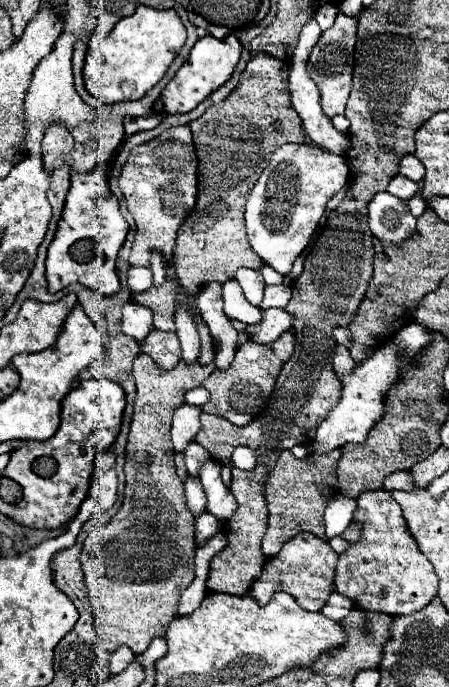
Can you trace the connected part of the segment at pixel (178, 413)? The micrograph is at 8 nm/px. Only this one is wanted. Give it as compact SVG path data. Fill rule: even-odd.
M183 404L173 414L173 426L171 426L171 440L175 446L175 452L183 452L191 442L195 442L195 436L199 432L199 414L201 408Z

